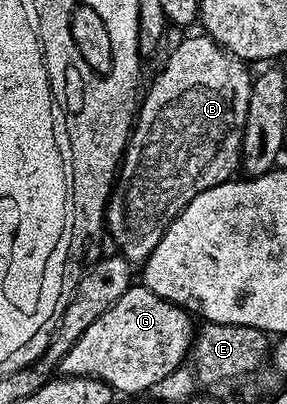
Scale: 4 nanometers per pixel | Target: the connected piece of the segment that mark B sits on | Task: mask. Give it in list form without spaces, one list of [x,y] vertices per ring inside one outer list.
[[[199,36],[200,38],[184,38],[172,50],[172,55],[168,58],[168,63],[164,66],[164,71],[152,82],[152,87],[143,95],[142,101],[138,106],[138,113],[134,119],[134,129],[128,139],[128,148],[124,152],[123,159],[118,171],[118,177],[114,183],[114,189],[109,197],[106,207],[106,234],[112,237],[112,242],[120,246],[119,253],[130,264],[142,264],[158,248],[158,240],[170,228],[170,224],[180,215],[182,208],[194,200],[202,192],[214,188],[218,184],[229,181],[233,177],[235,170],[239,171],[242,166],[242,140],[244,139],[244,125],[246,124],[246,112],[250,108],[250,92],[252,91],[253,75],[248,74],[249,67],[241,59],[235,58],[233,54],[228,53],[212,38]]]

